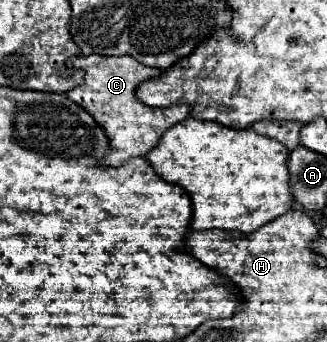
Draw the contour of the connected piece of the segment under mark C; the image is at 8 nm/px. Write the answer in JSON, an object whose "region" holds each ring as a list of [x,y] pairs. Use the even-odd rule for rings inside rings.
{"region":[[[87,55],[87,57],[71,57],[67,61],[69,67],[77,67],[85,71],[85,83],[77,85],[67,93],[71,101],[81,105],[85,111],[93,115],[93,119],[105,129],[111,139],[113,151],[105,155],[103,163],[111,167],[121,167],[129,157],[145,157],[161,139],[161,135],[173,127],[175,123],[191,117],[191,107],[167,107],[157,109],[141,103],[137,99],[137,87],[143,81],[149,81],[161,73],[161,69],[145,67],[133,57],[107,57],[107,55]]]}

